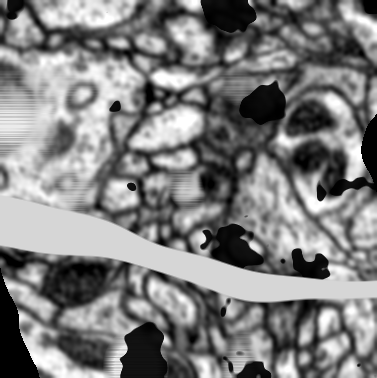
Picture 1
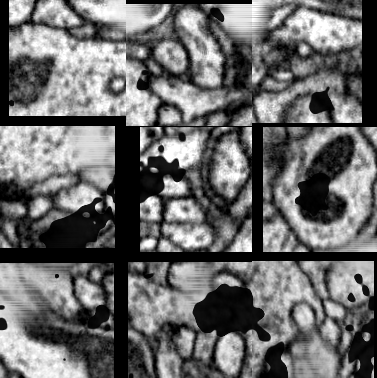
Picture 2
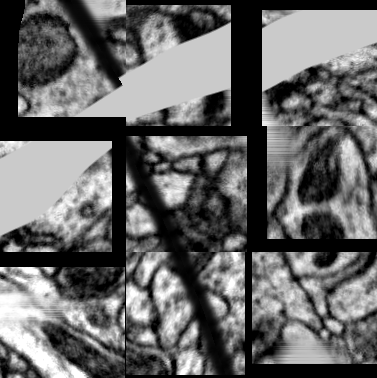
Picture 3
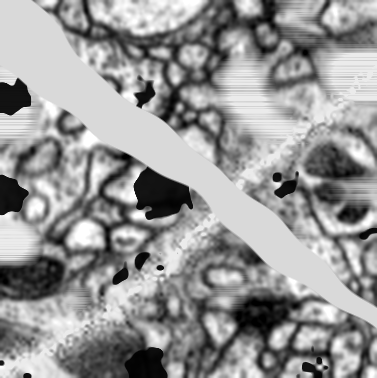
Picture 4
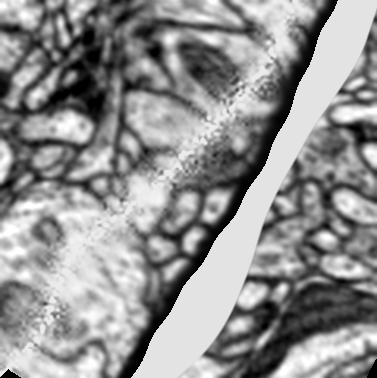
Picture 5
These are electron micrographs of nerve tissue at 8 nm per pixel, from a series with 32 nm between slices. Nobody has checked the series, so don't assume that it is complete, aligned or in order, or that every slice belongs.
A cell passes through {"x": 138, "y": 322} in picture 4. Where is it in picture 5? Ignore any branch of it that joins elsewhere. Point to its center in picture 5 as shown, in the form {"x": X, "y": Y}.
{"x": 340, "y": 265}

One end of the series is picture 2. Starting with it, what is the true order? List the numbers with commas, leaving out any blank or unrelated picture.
2, 5, 3, 1, 4

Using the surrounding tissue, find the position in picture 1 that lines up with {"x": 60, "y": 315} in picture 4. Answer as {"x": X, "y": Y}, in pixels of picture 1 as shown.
{"x": 115, "y": 313}

